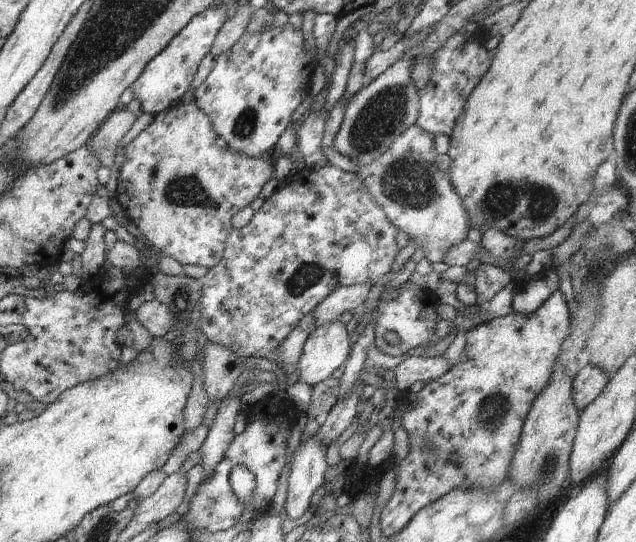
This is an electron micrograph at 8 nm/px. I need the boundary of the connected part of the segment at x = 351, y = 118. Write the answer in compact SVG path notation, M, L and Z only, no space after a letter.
M413 50L400 56L398 62L386 69L380 76L364 85L345 106L345 114L332 148L354 163L368 166L380 158L392 143L408 128L417 124L420 100L418 89L412 80Z

